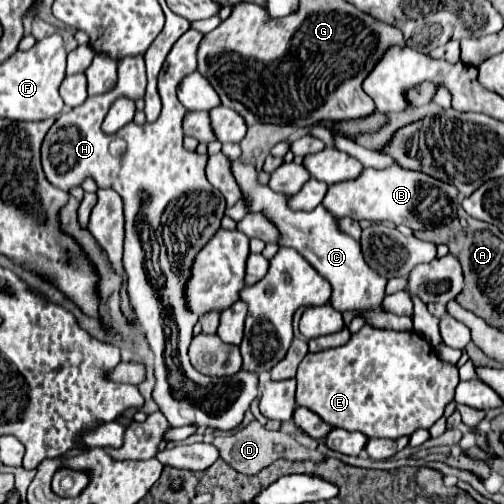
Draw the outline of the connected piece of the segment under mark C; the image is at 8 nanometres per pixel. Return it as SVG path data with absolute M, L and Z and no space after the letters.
M224 144L222 146L224 156L230 160L230 170L242 190L242 198L246 202L248 212L262 212L280 232L278 246L294 248L298 250L330 284L332 284L332 300L330 304L338 312L354 310L360 318L364 318L370 326L382 328L382 330L410 331L413 329L412 318L390 314L382 308L382 300L386 296L386 278L378 276L366 262L360 250L360 242L352 236L344 234L338 228L338 220L320 204L310 212L296 212L288 208L288 194L280 194L270 190L270 186L258 182L258 170L254 164L244 162L242 150L238 144Z

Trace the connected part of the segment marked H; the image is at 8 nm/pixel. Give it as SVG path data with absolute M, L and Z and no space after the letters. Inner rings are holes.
M188 30L188 34L182 34L176 44L172 46L170 54L166 56L166 62L160 70L158 78L158 92L162 98L162 114L152 124L136 124L130 122L124 128L120 128L116 134L104 134L102 132L102 120L108 114L108 108L114 104L116 98L122 94L128 98L142 98L144 96L144 58L122 58L118 62L118 84L108 90L106 94L88 98L82 106L72 108L66 114L60 114L52 128L48 130L44 144L42 144L42 166L46 172L46 178L58 186L60 190L70 190L74 186L80 186L88 176L92 176L98 184L98 188L114 188L122 200L124 200L125 239L124 239L124 270L128 274L128 296L130 304L136 312L136 318L148 338L148 344L154 352L154 376L156 386L152 390L152 398L158 404L160 412L166 416L166 420L172 426L212 426L218 430L232 430L236 428L244 412L250 408L250 402L258 396L258 376L246 370L240 370L238 374L230 378L218 378L218 376L204 376L200 374L188 360L188 346L192 340L192 328L198 322L194 314L188 314L184 310L184 284L188 282L188 272L192 268L192 258L196 258L196 252L200 246L204 246L212 234L220 228L222 214L226 210L224 196L206 180L204 166L206 156L200 156L196 152L188 152L182 146L182 120L186 114L186 108L176 98L176 88L180 80L196 70L196 52L200 46L200 40L204 36L196 30ZM122 138L126 142L126 152L120 156L110 154L110 142Z

